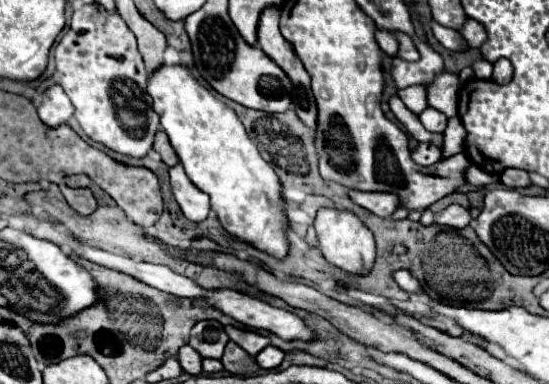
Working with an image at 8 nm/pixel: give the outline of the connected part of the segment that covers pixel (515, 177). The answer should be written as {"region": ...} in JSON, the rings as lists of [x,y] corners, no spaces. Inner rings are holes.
{"region":[[[507,169],[503,175],[501,175],[501,183],[507,185],[507,187],[513,187],[513,189],[521,189],[521,187],[529,187],[531,185],[531,179],[525,171],[517,171],[517,169]]]}

